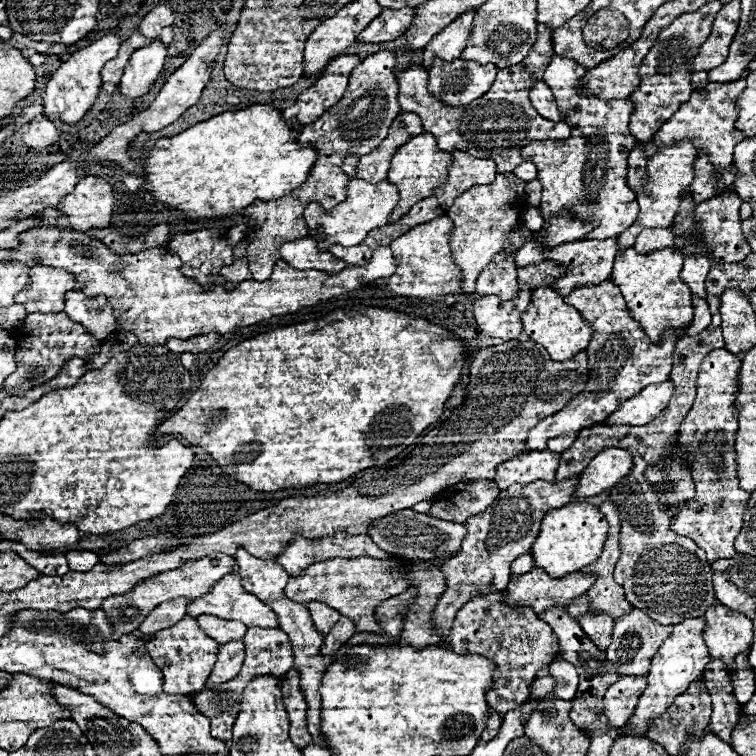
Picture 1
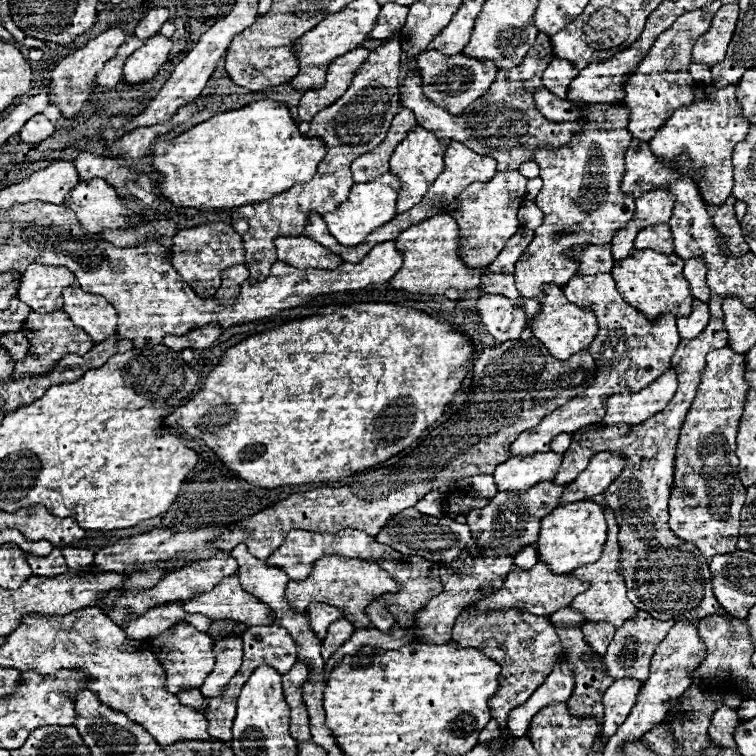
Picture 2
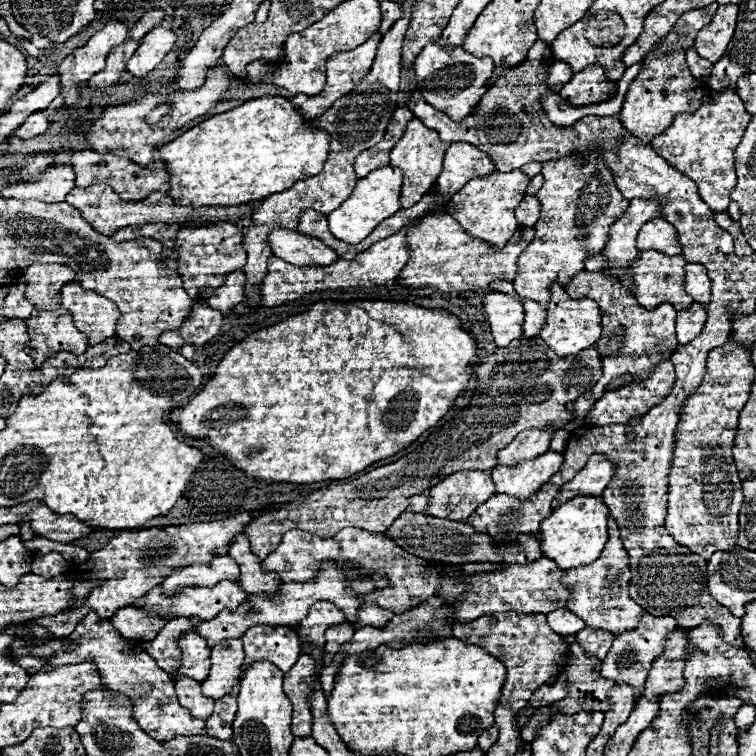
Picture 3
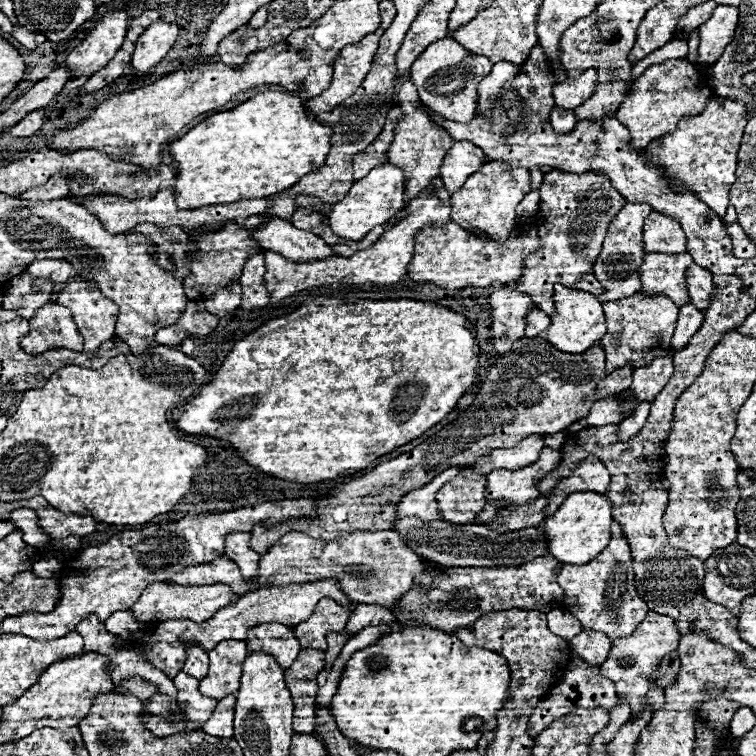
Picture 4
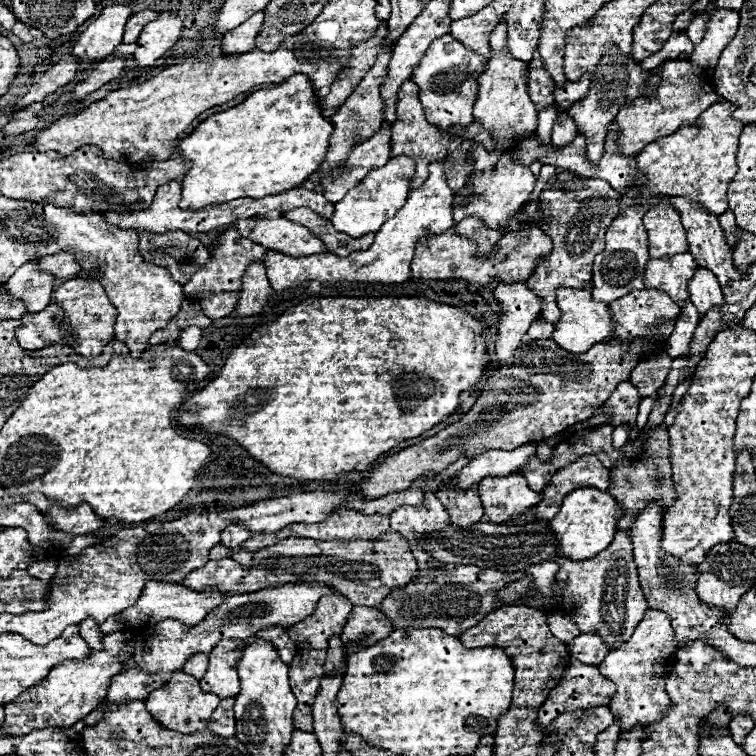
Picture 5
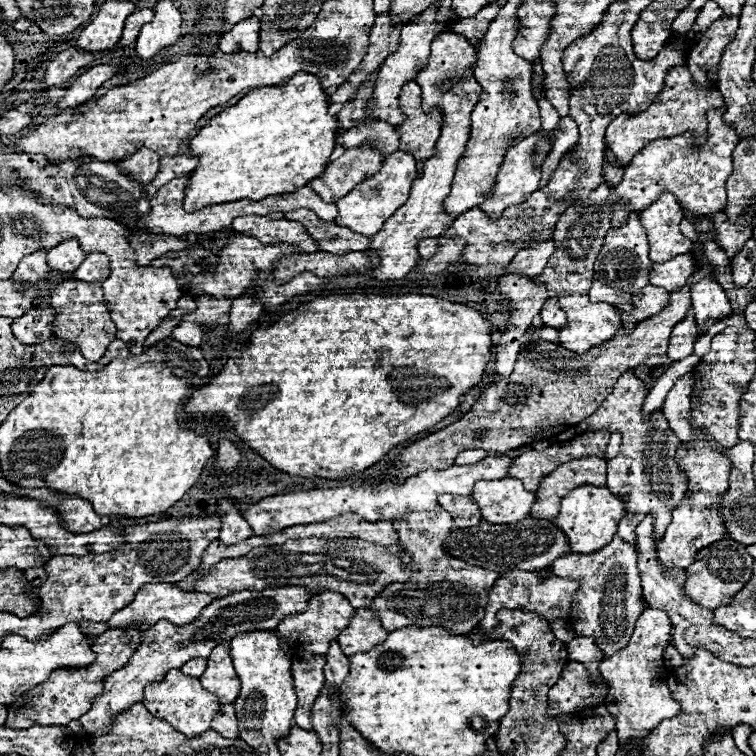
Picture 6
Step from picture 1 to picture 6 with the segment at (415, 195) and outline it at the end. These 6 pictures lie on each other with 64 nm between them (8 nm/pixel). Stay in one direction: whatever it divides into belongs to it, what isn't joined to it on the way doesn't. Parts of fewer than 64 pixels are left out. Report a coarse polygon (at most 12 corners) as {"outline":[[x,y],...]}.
{"outline":[[420,86],[400,92],[406,120],[396,126],[398,150],[418,162],[434,156],[440,138],[440,110],[424,114]]}

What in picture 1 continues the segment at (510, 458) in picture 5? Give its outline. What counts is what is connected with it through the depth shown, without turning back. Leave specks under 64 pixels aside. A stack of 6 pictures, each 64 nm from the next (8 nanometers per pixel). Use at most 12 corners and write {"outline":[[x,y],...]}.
{"outline":[[606,280],[564,302],[592,326],[590,376],[528,450],[616,412],[668,380],[676,336],[652,344]]}

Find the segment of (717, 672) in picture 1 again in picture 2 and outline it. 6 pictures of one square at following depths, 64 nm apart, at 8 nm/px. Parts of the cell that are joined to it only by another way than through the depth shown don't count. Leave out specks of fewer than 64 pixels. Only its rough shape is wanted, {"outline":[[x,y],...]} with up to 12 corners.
{"outline":[[718,706],[708,728],[716,746],[736,748],[736,708]]}

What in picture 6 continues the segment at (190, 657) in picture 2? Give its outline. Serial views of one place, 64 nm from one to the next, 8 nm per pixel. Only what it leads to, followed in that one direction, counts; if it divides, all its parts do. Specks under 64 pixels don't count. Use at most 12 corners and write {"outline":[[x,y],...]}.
{"outline":[[192,658],[180,670],[200,678],[206,670],[206,658]]}

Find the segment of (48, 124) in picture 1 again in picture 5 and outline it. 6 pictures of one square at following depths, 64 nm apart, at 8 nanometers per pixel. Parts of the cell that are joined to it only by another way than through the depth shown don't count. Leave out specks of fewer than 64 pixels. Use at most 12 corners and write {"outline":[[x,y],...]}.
{"outline":[[30,110],[12,116],[2,132],[20,136],[34,130],[38,116]]}

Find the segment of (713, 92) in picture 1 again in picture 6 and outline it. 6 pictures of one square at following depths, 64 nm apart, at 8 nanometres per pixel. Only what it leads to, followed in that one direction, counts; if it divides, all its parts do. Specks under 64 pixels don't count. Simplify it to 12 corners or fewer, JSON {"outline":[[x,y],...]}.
{"outline":[[708,110],[692,134],[644,146],[612,188],[614,228],[660,192],[716,214],[734,170],[736,132]]}

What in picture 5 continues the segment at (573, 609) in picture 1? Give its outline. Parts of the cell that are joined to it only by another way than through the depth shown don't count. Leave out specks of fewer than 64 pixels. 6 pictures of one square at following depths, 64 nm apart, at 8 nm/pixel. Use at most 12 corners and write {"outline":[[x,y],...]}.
{"outline":[[554,612],[548,616],[550,632],[562,642],[580,634],[572,618]]}

